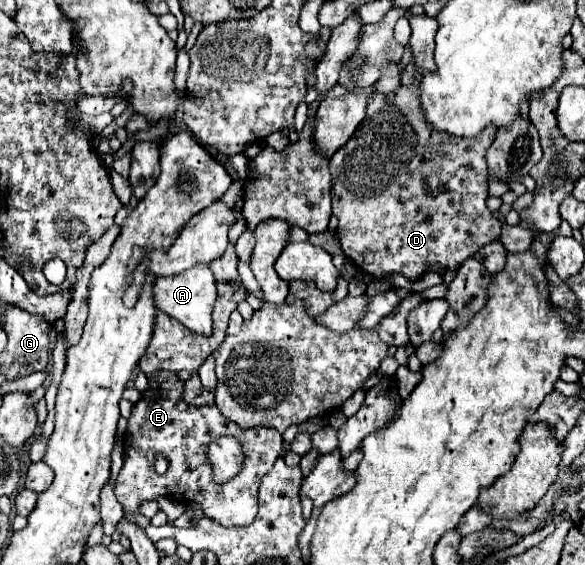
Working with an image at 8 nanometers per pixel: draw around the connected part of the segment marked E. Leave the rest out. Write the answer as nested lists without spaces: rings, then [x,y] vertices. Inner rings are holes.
[[[162,373],[156,381],[150,381],[148,391],[142,393],[140,401],[134,405],[124,433],[124,465],[114,487],[116,499],[122,503],[124,513],[138,513],[142,501],[162,495],[180,505],[202,505],[206,517],[220,525],[250,525],[256,517],[260,481],[282,453],[282,435],[266,427],[242,431],[242,427],[230,423],[216,405],[192,407],[182,401],[182,387],[184,383],[176,373]],[[220,435],[234,435],[244,441],[246,455],[242,471],[226,485],[212,483],[212,471],[206,459],[206,445]],[[156,453],[162,453],[168,459],[168,471],[164,475],[156,475],[154,471]]]

